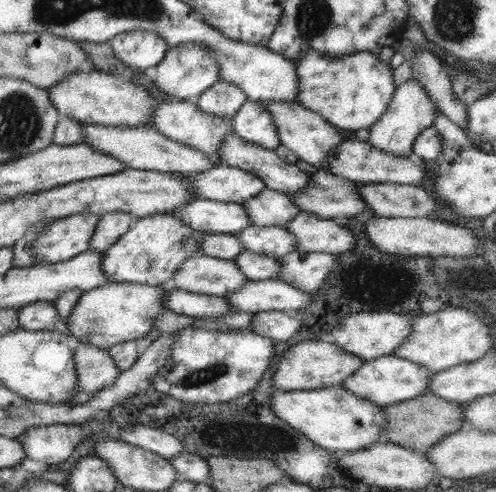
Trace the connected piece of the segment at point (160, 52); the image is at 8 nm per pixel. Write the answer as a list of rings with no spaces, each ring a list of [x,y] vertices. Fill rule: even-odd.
[[[146,30],[116,35],[109,40],[109,44],[115,56],[134,72],[152,72],[169,50],[164,37]]]

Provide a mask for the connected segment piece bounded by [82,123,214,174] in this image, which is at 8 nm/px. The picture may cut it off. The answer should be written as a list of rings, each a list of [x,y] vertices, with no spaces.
[[[84,123],[83,132],[85,133],[82,142],[120,160],[126,168],[192,174],[214,167],[214,164],[200,150],[182,142],[170,140],[157,132],[154,127],[102,127]]]

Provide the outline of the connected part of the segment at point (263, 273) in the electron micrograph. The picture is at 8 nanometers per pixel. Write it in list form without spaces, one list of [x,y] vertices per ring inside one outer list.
[[[246,249],[240,252],[232,262],[235,262],[239,270],[252,281],[268,279],[280,281],[281,262],[274,257]]]

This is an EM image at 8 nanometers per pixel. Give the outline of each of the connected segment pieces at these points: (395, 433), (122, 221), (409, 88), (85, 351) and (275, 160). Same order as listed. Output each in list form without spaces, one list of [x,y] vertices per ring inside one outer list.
[[[424,394],[408,401],[384,405],[388,426],[384,428],[382,441],[392,441],[414,451],[428,452],[430,446],[440,442],[444,436],[460,430],[465,425],[462,403],[449,401],[434,394]]]
[[[122,211],[109,212],[100,215],[100,222],[90,238],[90,250],[103,252],[106,248],[110,248],[112,244],[118,242],[118,238],[122,234],[126,234],[130,228],[131,223],[136,220],[136,217],[131,216],[130,213]]]
[[[409,79],[400,84],[394,90],[388,110],[383,116],[370,126],[370,136],[368,144],[386,152],[398,155],[398,157],[408,157],[413,150],[413,144],[426,128],[433,127],[438,114],[436,103],[430,99],[430,95],[424,91],[424,86],[418,79]]]
[[[75,340],[69,342],[74,351],[76,373],[78,373],[78,392],[100,392],[110,388],[122,370],[118,369],[108,349]]]
[[[230,134],[230,136],[224,140],[224,146],[220,148],[220,155],[222,155],[222,164],[248,170],[250,173],[262,178],[262,181],[266,183],[266,188],[287,195],[296,194],[296,192],[300,192],[300,190],[306,190],[308,184],[310,184],[310,178],[312,178],[312,173],[302,170],[302,168],[296,164],[282,161],[275,151],[268,150],[259,144],[246,141],[236,134]]]

